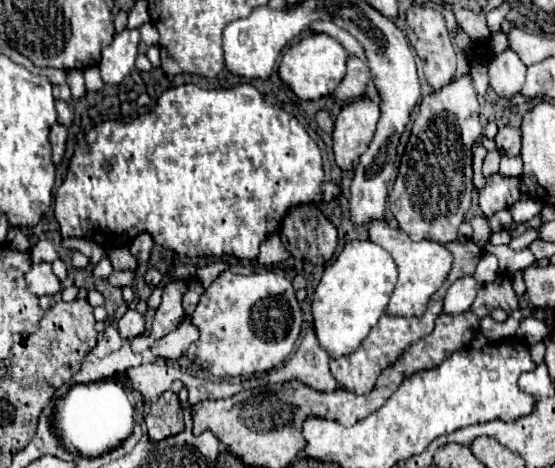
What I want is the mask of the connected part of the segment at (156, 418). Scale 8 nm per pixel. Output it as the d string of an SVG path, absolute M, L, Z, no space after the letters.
M166 391L164 395L160 395L156 403L150 405L146 415L146 427L148 427L148 437L152 439L152 443L178 435L184 429L182 405L176 393Z

